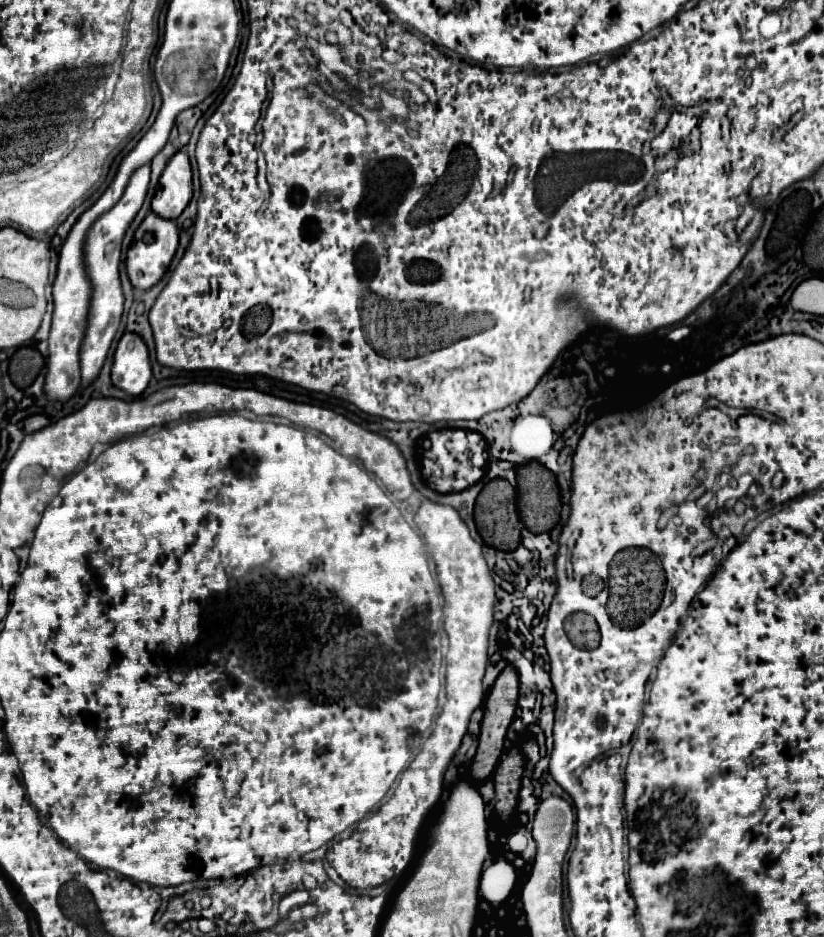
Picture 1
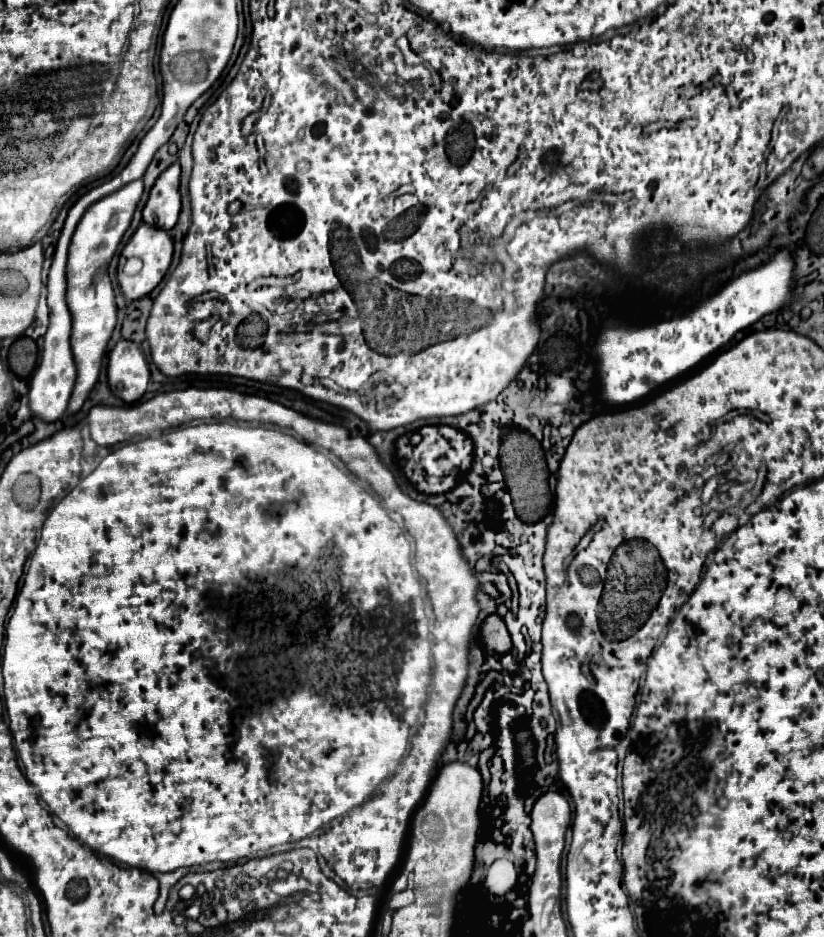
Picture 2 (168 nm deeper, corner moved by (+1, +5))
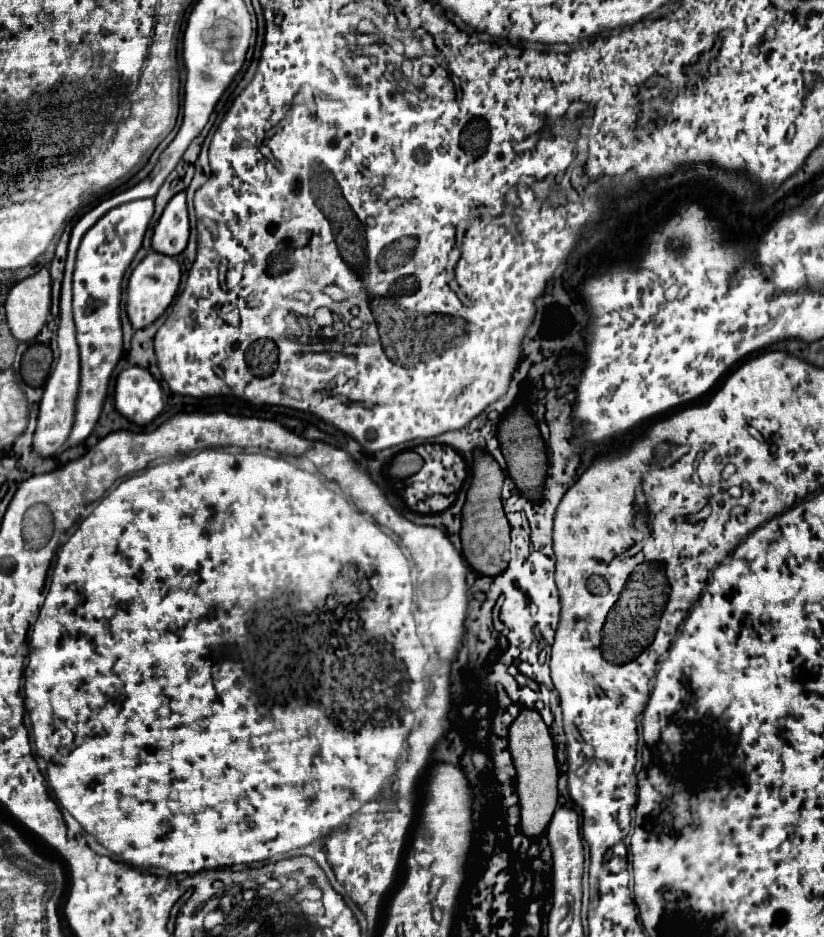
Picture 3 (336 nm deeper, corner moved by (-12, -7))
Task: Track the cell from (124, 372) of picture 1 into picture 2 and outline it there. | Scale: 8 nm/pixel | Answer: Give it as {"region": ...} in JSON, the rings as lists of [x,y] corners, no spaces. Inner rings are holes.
{"region":[[[120,340],[108,356],[110,390],[124,402],[138,402],[150,382],[150,370],[144,354],[134,342]]]}

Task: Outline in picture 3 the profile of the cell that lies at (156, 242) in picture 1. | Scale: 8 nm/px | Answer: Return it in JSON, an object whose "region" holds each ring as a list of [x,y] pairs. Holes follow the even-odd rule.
{"region":[[[149,252],[137,268],[131,272],[129,286],[127,286],[127,316],[133,324],[133,328],[143,328],[155,322],[159,314],[165,312],[165,308],[173,302],[181,280],[181,268],[179,262],[173,256],[161,254],[161,252]]]}

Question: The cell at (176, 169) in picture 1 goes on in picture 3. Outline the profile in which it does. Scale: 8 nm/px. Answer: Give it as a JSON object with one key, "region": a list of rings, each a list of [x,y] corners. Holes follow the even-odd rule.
{"region":[[[179,192],[169,200],[155,226],[153,250],[167,256],[177,256],[185,250],[187,240],[189,240],[189,214],[185,192]]]}

